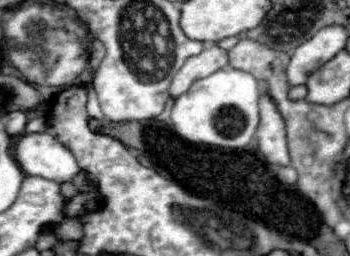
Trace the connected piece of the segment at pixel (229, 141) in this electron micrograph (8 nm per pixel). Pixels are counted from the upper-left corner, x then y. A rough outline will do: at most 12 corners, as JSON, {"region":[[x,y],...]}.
{"region":[[224,68],[174,100],[190,144],[242,148],[256,134],[260,86]]}

